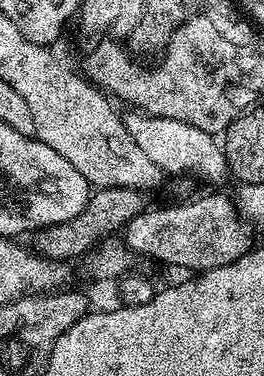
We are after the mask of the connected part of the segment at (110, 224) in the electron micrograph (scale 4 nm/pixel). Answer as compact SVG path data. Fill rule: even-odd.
M96 188L89 195L82 214L70 218L70 222L51 224L49 228L39 229L35 233L35 251L46 260L73 262L81 256L87 257L97 246L119 233L135 216L145 211L145 193L138 188Z

